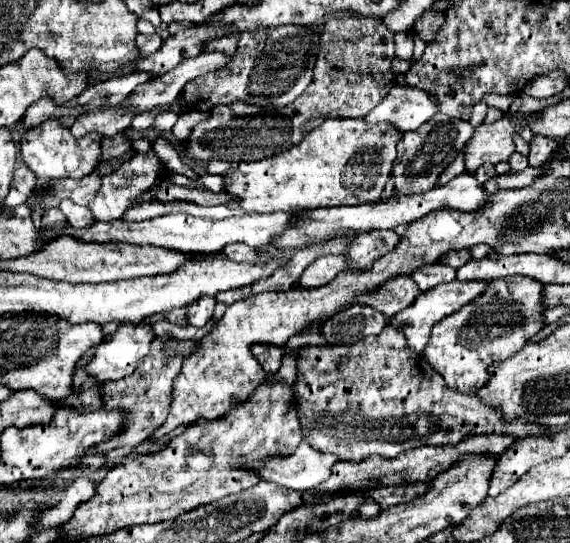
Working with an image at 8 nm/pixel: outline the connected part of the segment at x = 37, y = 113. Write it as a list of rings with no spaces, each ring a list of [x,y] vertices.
[[[41,98],[41,100],[37,100],[33,106],[29,106],[29,110],[25,112],[25,116],[23,116],[23,120],[21,120],[21,126],[23,126],[25,130],[29,130],[29,128],[39,126],[39,124],[45,122],[45,120],[59,120],[61,126],[71,128],[71,124],[73,124],[73,120],[75,120],[77,116],[79,116],[77,110],[59,106],[59,104],[55,104],[51,98]]]

